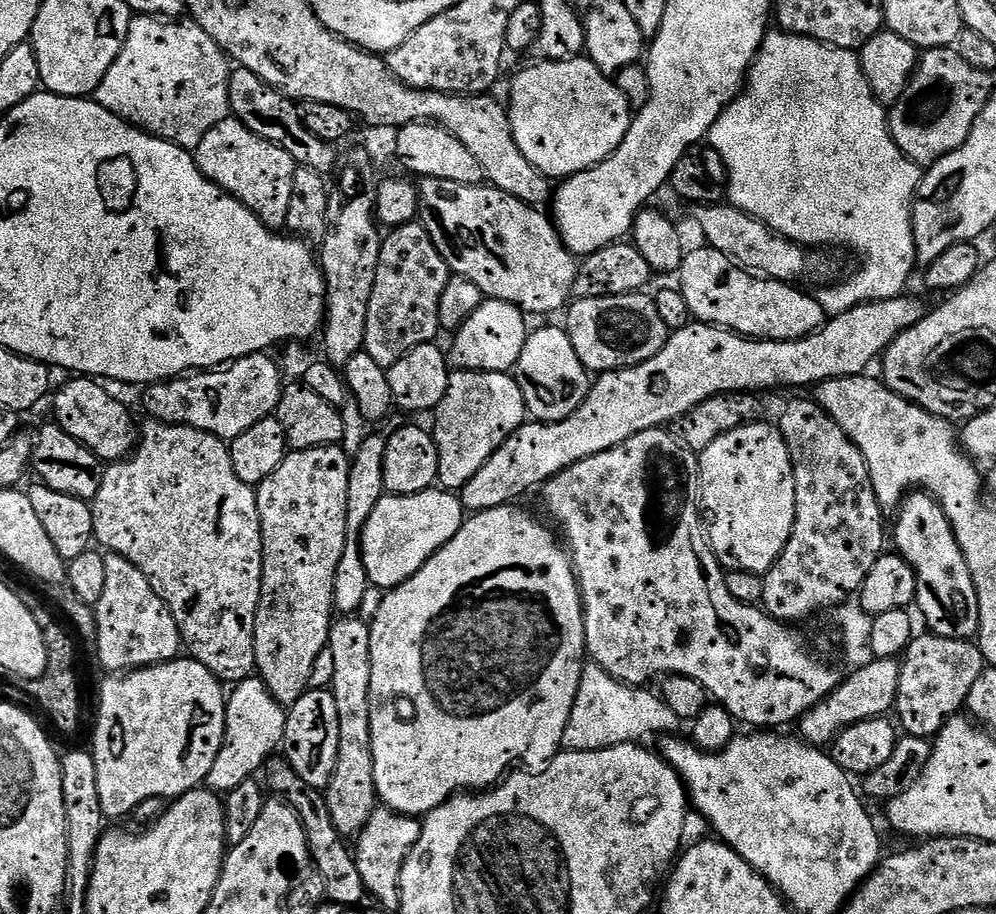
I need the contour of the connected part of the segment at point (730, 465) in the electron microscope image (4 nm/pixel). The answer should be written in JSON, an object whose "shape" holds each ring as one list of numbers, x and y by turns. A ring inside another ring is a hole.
{"shape":[[775,423,743,424,722,438,714,438,706,450,699,453,700,461,700,507,704,513,706,535,716,559,728,570,746,570,763,574,769,572,782,554,794,526,796,495,794,494,794,470,790,450,784,435]]}

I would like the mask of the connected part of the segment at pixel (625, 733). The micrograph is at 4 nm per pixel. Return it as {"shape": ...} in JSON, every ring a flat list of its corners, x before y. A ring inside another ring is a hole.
{"shape":[[585,663,578,694,574,698,574,710,570,710,570,718,566,722,563,747,570,752,597,752,619,744,643,741,643,736,651,732,662,734,679,729,676,727,681,727,680,716,674,714,663,695,656,693,655,696,648,691,652,690,623,684,597,664]]}

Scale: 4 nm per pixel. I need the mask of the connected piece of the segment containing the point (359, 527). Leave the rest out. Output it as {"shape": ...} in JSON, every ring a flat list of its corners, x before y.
{"shape":[[372,432,365,438,357,454,350,458,350,482,346,498,347,540,343,547,341,561,338,562,337,573,334,574,333,609,339,615,353,615,359,611,364,594,369,586,365,562,361,556,360,538,365,524,373,513,374,506,386,494,384,491,384,462,387,437]]}

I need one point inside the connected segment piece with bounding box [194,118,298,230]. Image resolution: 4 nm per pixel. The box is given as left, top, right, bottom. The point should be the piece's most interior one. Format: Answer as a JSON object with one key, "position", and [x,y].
{"position":[259,173]}

